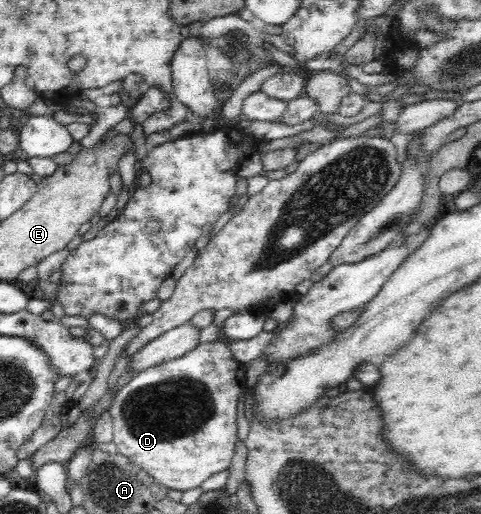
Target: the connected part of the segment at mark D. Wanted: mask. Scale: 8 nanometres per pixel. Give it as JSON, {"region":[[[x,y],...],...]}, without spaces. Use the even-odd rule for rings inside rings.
{"region":[[[229,343],[199,344],[185,356],[148,368],[120,388],[111,404],[113,442],[118,453],[143,468],[156,482],[172,490],[190,490],[231,465],[236,450],[236,404],[245,386],[246,367],[237,361]]]}

